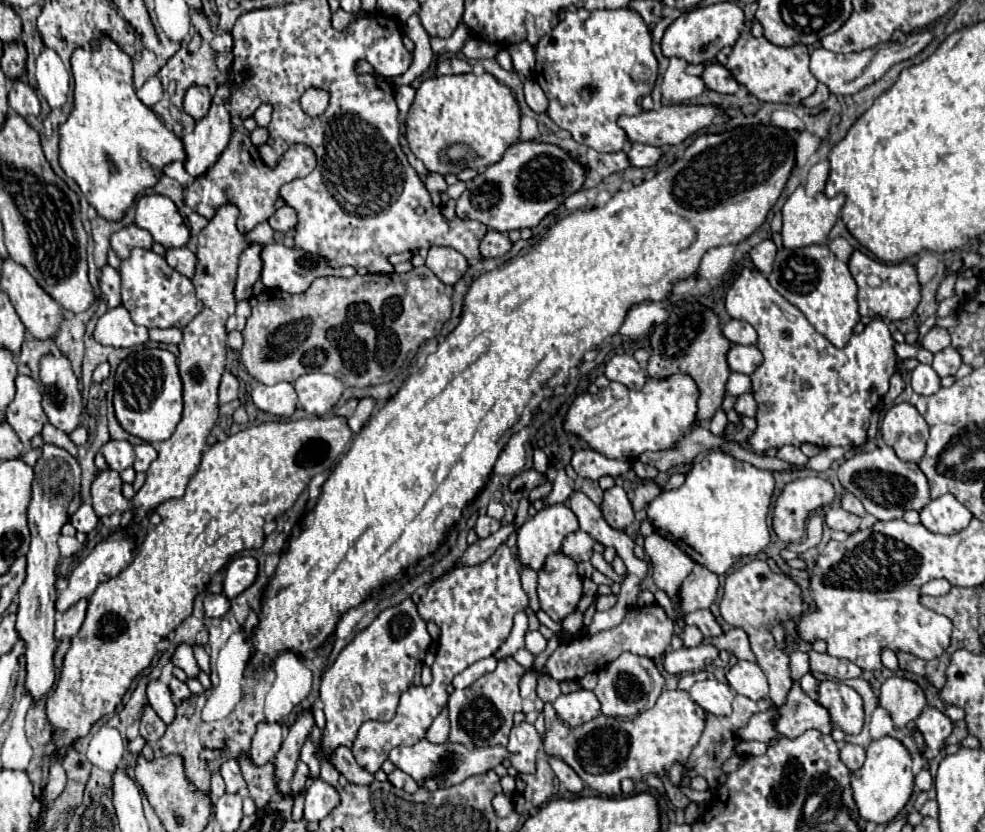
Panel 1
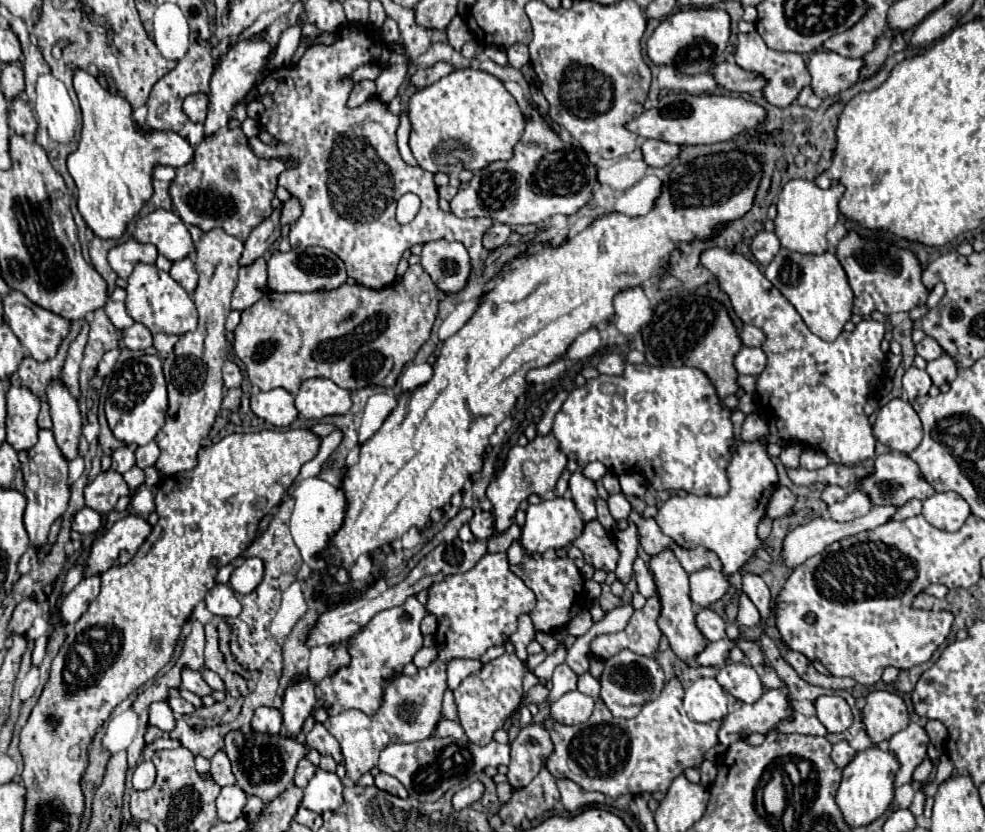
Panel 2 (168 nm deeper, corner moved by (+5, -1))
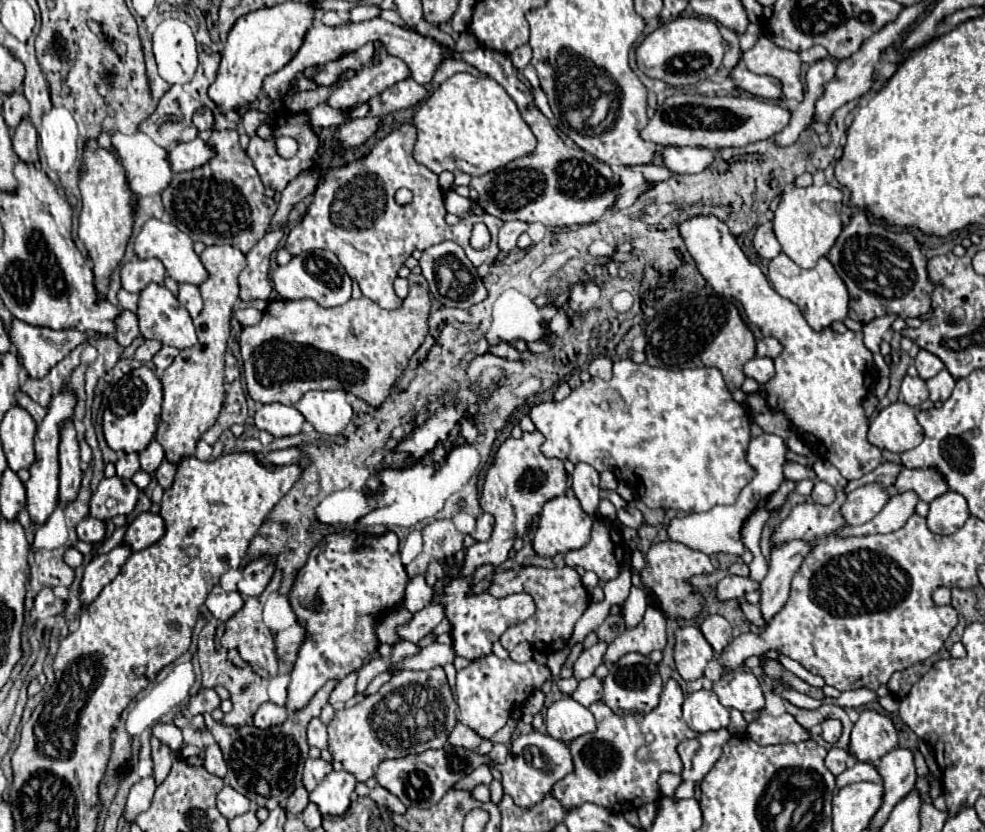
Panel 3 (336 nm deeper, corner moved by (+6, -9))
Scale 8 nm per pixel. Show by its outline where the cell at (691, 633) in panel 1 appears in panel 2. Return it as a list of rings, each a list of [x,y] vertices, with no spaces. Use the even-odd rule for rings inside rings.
[[[661,552],[659,556],[653,556],[649,566],[657,584],[657,596],[661,600],[659,628],[667,636],[671,650],[683,662],[691,662],[699,652],[703,652],[703,648],[707,646],[707,638],[701,634],[701,630],[695,624],[695,608],[689,596],[689,574],[683,570],[679,560],[675,560],[673,552]]]

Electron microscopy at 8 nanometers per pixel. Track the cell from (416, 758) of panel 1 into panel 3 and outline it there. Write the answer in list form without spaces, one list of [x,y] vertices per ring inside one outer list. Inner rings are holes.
[[[446,744],[444,748],[438,750],[426,750],[418,756],[404,756],[404,758],[394,758],[394,760],[382,760],[376,772],[376,780],[380,786],[390,790],[394,796],[402,800],[404,806],[418,806],[418,808],[430,808],[440,802],[440,798],[464,776],[468,776],[474,768],[478,766],[494,766],[492,758],[488,754],[478,754],[470,752],[468,748],[456,748]]]

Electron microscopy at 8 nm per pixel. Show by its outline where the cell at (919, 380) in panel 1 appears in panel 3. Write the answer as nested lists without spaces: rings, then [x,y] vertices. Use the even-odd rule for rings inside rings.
[[[906,376],[900,388],[900,396],[908,406],[920,406],[928,398],[928,388],[922,378]]]

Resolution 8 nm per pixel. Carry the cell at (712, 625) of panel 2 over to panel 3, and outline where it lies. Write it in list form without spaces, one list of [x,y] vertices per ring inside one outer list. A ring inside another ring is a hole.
[[[708,616],[708,618],[704,618],[700,630],[702,630],[704,638],[710,642],[710,646],[714,648],[716,656],[722,652],[722,648],[732,638],[732,628],[730,628],[728,620],[722,618],[722,616]]]

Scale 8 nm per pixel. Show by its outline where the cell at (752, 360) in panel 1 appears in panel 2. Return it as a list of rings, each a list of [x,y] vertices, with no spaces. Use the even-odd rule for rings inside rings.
[[[743,346],[735,356],[735,368],[739,374],[759,376],[767,364],[767,356],[761,348],[747,348]]]

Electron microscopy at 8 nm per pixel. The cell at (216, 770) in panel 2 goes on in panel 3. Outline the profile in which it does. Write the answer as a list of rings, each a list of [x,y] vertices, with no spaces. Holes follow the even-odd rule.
[[[208,744],[204,768],[206,768],[212,776],[226,778],[226,764],[224,764],[224,758],[222,758],[222,752],[220,752],[218,744]]]

